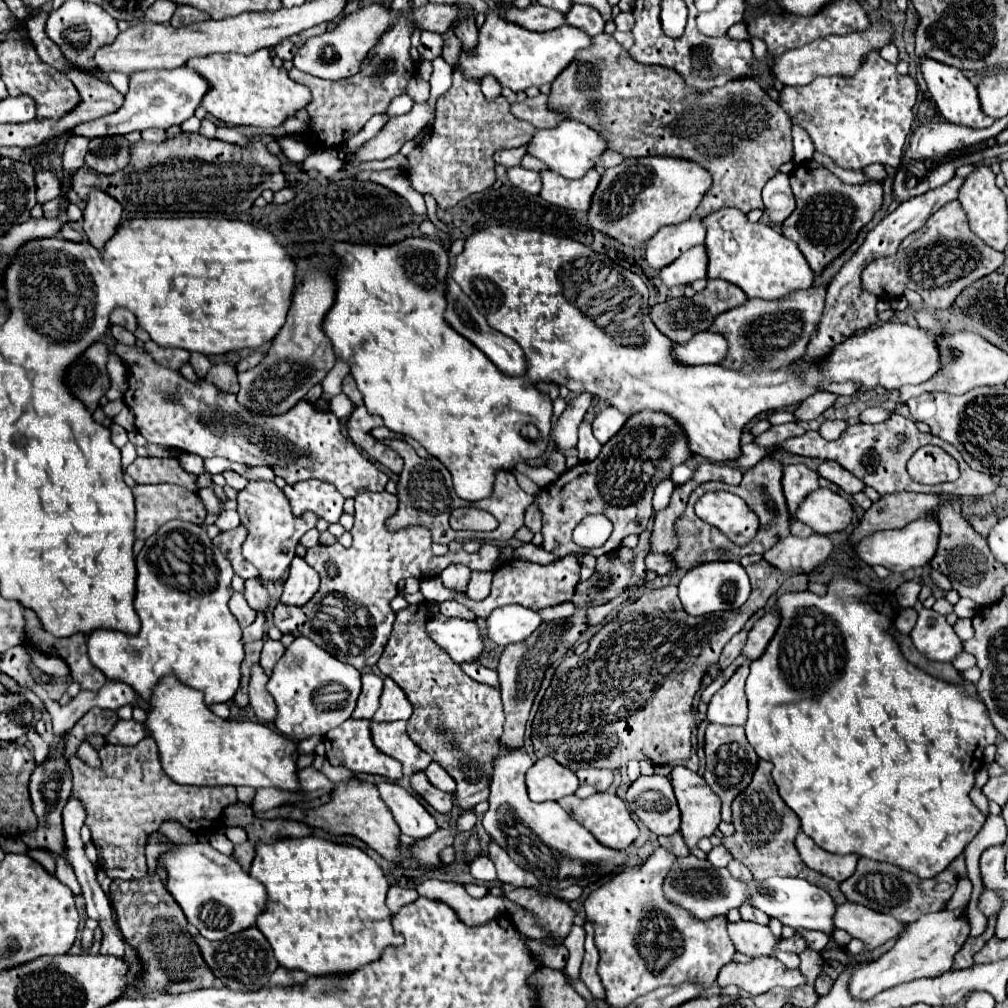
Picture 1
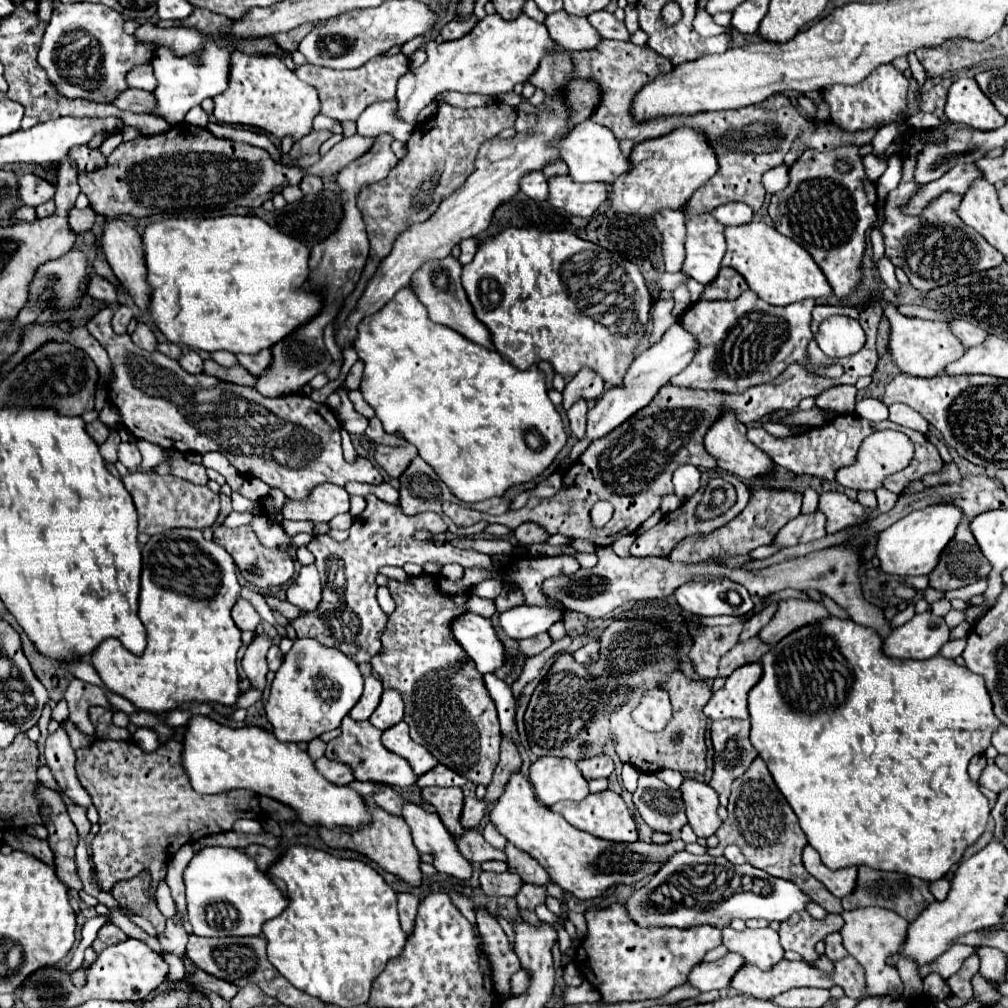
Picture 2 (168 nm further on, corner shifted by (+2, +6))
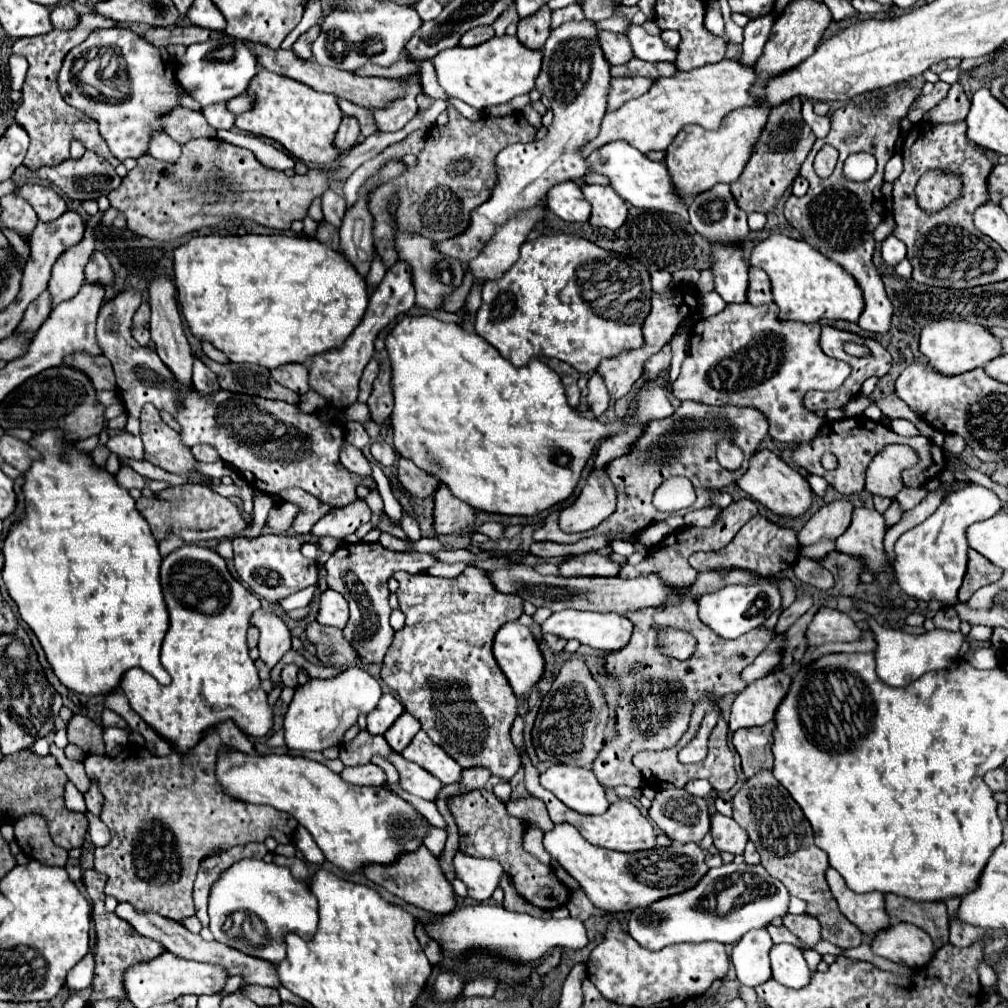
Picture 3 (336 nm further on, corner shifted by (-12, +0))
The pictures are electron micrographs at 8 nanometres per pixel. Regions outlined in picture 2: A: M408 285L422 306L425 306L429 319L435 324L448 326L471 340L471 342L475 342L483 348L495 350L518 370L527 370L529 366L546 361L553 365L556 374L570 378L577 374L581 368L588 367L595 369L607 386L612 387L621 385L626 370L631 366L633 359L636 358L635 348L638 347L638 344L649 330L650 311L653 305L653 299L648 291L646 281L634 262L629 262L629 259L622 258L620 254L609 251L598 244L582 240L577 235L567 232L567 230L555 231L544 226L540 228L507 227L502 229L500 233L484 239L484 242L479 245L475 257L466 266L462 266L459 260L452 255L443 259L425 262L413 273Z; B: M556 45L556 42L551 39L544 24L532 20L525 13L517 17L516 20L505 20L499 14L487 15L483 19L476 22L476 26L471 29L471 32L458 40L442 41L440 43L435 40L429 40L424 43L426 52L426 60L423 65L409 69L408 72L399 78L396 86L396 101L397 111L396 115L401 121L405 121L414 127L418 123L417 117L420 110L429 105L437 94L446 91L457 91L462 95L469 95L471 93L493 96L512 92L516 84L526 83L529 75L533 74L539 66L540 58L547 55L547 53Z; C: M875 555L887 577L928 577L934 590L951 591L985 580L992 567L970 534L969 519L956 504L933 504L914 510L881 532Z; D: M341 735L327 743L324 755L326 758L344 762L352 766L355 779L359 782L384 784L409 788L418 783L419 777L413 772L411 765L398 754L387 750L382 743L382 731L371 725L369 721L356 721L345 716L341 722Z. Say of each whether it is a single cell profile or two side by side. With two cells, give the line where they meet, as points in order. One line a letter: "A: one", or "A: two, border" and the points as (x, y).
A: two, border (462, 266), (460, 278), (466, 299), (472, 307), (473, 316), (488, 331), (492, 348)
B: one
C: two, border (964, 517), (942, 549), (936, 566), (928, 577)
D: one

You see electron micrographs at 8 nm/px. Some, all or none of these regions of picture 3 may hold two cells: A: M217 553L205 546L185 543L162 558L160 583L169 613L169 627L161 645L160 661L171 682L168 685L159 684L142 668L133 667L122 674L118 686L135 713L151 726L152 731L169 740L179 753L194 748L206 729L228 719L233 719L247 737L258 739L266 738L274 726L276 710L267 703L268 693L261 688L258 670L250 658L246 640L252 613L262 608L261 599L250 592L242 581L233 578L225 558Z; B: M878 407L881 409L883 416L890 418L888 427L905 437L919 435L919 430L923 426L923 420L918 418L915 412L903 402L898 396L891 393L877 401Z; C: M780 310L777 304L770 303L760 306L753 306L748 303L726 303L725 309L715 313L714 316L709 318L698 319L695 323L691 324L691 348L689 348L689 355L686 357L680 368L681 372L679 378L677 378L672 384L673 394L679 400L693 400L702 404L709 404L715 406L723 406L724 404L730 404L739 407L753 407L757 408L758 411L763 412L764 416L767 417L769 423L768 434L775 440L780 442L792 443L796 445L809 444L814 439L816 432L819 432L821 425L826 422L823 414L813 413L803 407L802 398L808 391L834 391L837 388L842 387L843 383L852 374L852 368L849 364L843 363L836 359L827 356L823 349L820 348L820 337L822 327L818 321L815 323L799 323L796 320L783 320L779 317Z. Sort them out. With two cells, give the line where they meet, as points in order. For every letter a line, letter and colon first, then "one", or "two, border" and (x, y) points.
A: one
B: two, border (890, 419), (893, 417), (903, 417), (909, 419), (917, 427)
C: one

